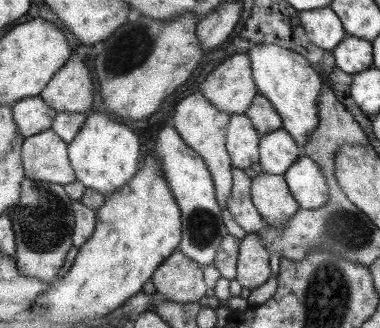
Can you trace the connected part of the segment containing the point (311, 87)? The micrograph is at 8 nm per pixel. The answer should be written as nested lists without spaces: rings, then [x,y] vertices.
[[[275,43],[255,45],[248,55],[260,95],[268,98],[277,113],[284,119],[284,129],[297,142],[302,152],[318,129],[318,102],[320,102],[323,83],[321,74],[305,57],[302,57],[302,54]]]

